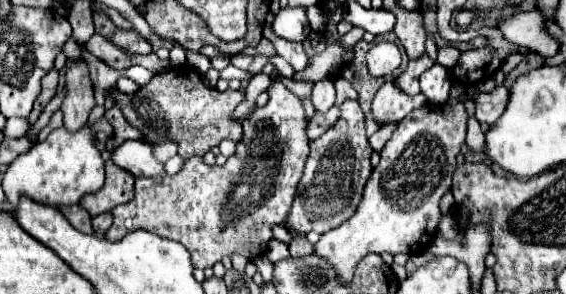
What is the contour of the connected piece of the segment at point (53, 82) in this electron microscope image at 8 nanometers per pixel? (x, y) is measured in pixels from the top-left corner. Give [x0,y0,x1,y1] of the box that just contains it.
[29,68,59,126]

